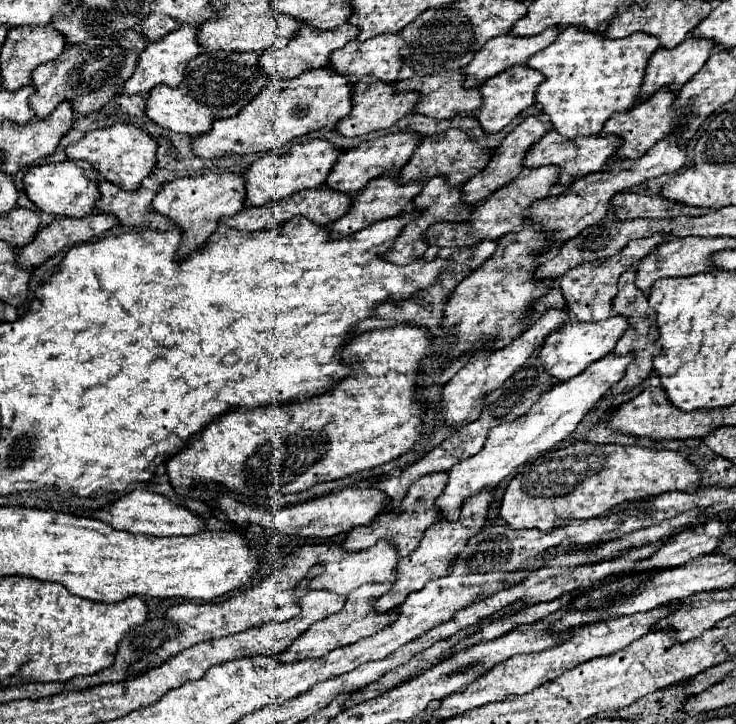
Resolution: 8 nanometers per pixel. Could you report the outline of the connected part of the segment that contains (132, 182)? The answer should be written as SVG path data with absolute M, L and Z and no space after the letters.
M112 125L106 129L98 129L98 131L90 131L86 133L78 143L72 143L64 149L66 157L72 161L88 161L92 165L92 169L96 169L106 181L114 183L116 187L124 189L124 191L136 191L140 189L140 183L144 177L150 175L150 171L154 169L154 161L156 161L156 143L150 141L150 137L134 127L134 125Z

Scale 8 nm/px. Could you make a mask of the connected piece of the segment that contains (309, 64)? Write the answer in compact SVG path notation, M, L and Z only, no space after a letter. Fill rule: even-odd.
M350 23L340 25L338 29L330 29L330 31L316 31L316 29L310 29L310 27L302 27L302 29L298 29L298 33L292 37L292 41L286 47L282 47L282 49L266 49L260 55L258 63L272 79L294 79L300 73L306 73L310 69L326 67L328 61L330 61L330 53L334 49L340 49L348 41L356 39L356 35L358 35L358 29L354 25L350 25Z

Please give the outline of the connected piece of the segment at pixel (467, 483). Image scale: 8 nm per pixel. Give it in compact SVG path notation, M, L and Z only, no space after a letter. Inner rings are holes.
M610 353L602 357L602 361L590 365L590 369L582 373L582 377L572 377L570 381L556 383L550 391L540 395L540 399L530 407L526 415L494 427L488 433L484 447L476 455L456 463L448 473L448 483L436 501L440 505L440 517L448 521L458 519L460 505L464 499L480 493L484 487L496 487L512 469L526 463L528 459L540 457L542 453L550 451L556 443L566 439L582 421L582 417L602 399L602 395L624 377L624 369L632 359L634 355L618 357Z

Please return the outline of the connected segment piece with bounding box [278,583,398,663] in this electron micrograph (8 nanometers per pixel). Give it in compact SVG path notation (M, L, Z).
M380 583L380 585L362 585L358 589L354 589L354 593L348 595L348 601L346 605L342 607L342 611L318 621L303 633L290 645L290 651L282 653L278 659L284 661L284 663L294 663L298 659L312 659L312 657L322 657L322 655L328 655L332 649L336 647L344 647L344 645L350 645L362 637L370 637L374 635L376 631L388 627L390 623L396 621L398 617L398 607L386 611L386 613L378 613L374 603L380 595L384 595L386 591L390 591L392 585L390 583Z

